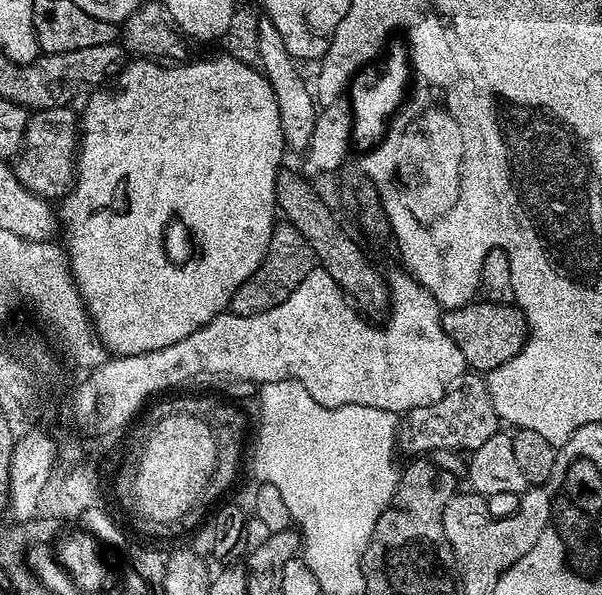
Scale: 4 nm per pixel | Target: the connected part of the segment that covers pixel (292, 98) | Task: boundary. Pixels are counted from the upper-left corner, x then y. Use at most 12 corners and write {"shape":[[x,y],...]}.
{"shape":[[259,20],[262,75],[276,94],[287,149],[302,154],[319,114],[280,30]]}

